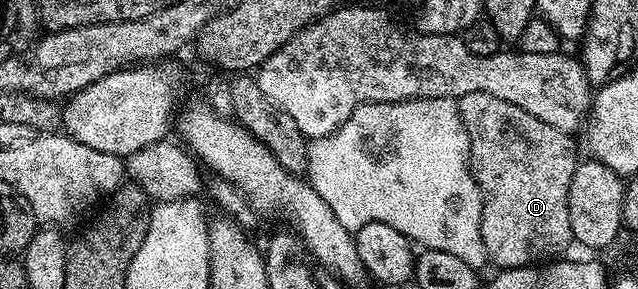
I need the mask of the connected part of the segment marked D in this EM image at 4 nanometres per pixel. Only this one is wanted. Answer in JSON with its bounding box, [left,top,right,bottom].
[457,91,577,269]

